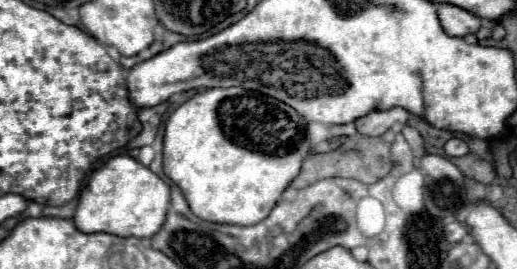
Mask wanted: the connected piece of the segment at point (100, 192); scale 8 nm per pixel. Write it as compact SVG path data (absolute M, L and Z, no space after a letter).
M116 156L92 172L88 186L80 192L74 224L86 234L108 232L122 238L150 238L162 228L168 206L170 186L162 178L158 178L152 170L130 156Z

